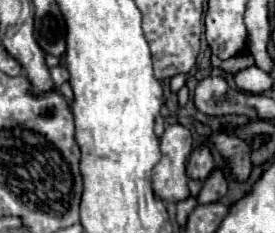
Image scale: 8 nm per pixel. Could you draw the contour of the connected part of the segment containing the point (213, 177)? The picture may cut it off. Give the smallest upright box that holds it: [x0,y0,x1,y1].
[198,170,228,204]

